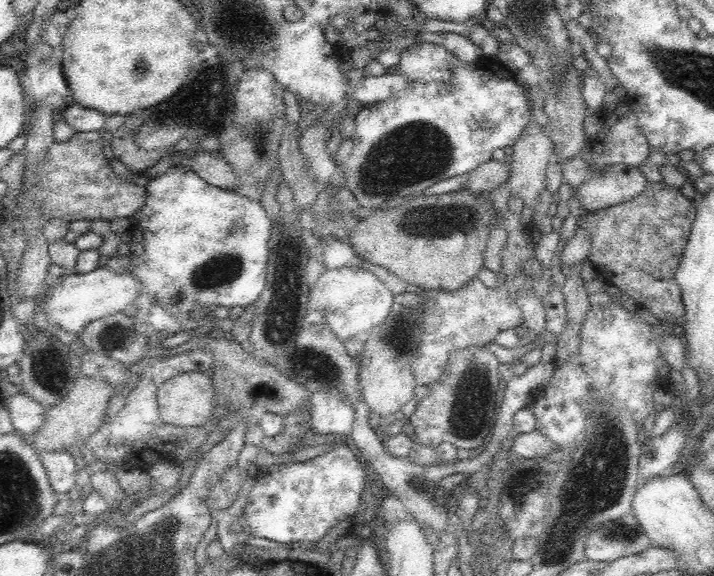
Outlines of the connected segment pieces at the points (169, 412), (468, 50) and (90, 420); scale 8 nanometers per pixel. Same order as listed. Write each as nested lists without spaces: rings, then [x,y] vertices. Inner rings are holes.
[[[196,371],[179,374],[164,382],[164,385],[156,392],[159,415],[164,422],[174,426],[202,427],[210,420],[215,410],[215,391],[216,388],[208,372]]]
[[[419,30],[416,37],[420,42],[444,46],[448,52],[465,64],[471,64],[478,58],[482,59],[483,51],[467,36],[460,36],[460,34],[454,34],[454,32],[426,32]]]
[[[80,376],[77,377],[73,390],[61,403],[48,409],[44,424],[32,436],[27,436],[30,444],[40,452],[68,451],[74,452],[74,444],[82,444],[107,418],[111,396],[117,389],[110,385],[106,378]]]

